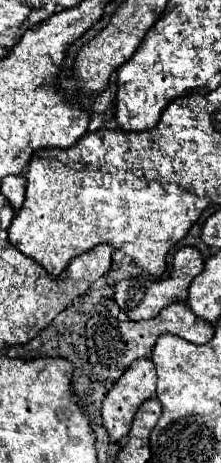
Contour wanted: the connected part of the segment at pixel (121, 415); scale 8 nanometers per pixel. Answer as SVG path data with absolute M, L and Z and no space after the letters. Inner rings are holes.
M141 358L129 366L129 370L113 384L103 400L103 426L113 442L123 440L129 430L137 408L155 396L157 372L149 358Z

